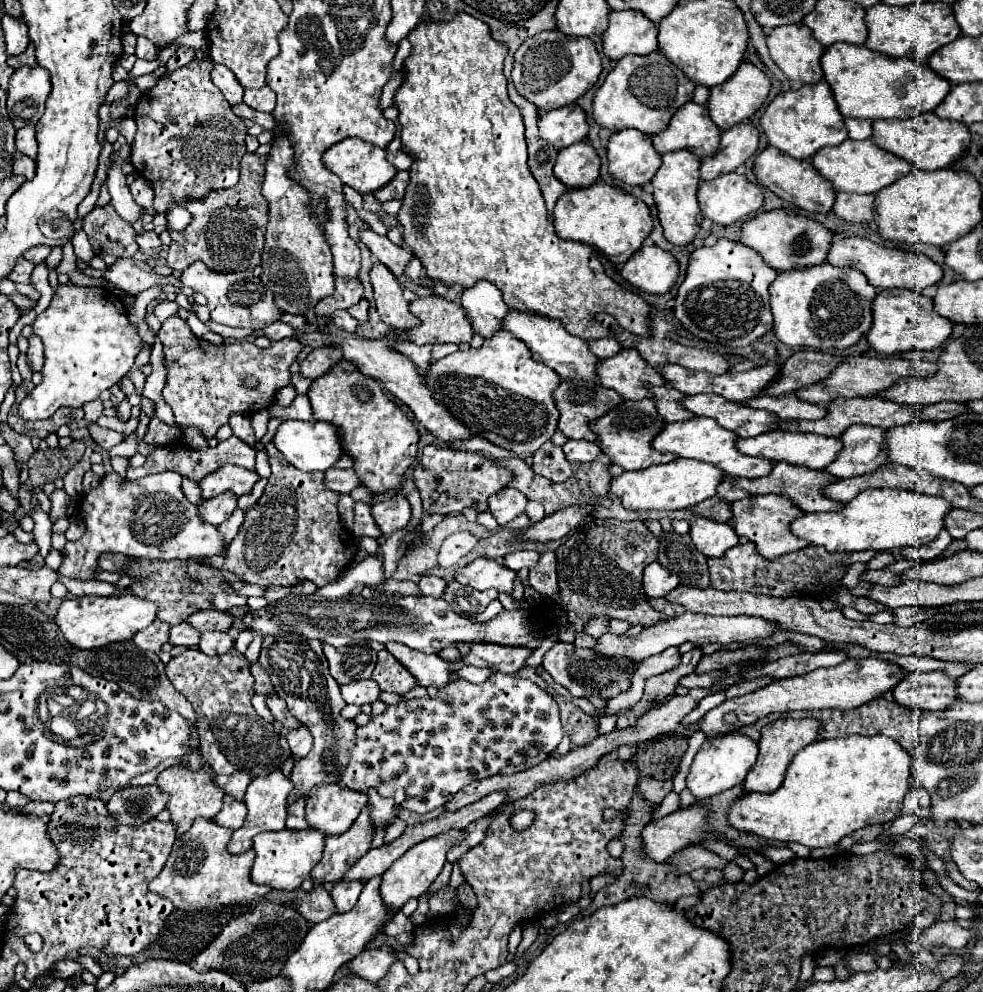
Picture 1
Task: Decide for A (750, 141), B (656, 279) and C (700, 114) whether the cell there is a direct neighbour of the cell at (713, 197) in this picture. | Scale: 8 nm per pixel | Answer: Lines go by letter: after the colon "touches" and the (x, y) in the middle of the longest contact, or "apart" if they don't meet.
A: touches (717, 176)
B: apart
C: apart

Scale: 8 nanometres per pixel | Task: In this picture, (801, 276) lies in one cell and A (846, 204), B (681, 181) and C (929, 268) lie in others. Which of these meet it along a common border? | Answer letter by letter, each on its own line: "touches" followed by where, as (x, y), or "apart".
A: apart
B: apart
C: touches (857, 269)

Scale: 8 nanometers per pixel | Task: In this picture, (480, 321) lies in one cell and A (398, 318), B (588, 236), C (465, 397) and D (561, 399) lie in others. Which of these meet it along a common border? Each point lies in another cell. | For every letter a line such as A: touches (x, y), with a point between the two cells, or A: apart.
A: apart
B: apart
C: touches (493, 334)
D: apart

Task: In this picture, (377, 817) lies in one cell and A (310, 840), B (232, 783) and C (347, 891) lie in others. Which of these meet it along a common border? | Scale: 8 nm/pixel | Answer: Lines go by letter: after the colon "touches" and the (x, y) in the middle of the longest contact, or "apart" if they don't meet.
A: apart
B: apart
C: apart

